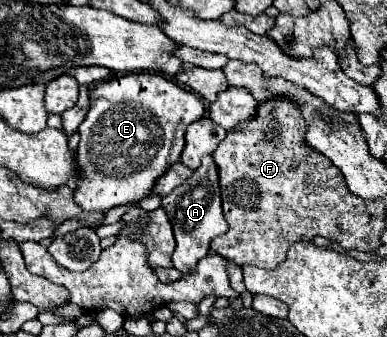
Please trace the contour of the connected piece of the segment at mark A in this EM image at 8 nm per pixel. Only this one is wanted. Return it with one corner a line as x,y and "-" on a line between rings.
206,154
202,158
202,164
194,174
178,188
172,190
170,196
162,198
162,208
168,214
168,220
174,226
176,236
176,250
172,254
174,268
182,274
188,274
198,266
200,258
206,256
210,248
210,240
218,234
224,234
228,230
228,224
222,216
222,204
220,204
220,186
218,186
218,166
214,162
212,154

